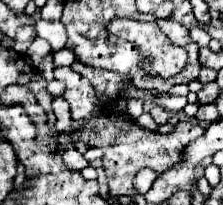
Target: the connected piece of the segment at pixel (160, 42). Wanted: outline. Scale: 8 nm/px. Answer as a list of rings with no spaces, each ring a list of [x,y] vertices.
[[[115,18],[107,24],[109,33],[124,40],[129,40],[141,48],[145,56],[153,56],[153,68],[161,78],[171,78],[183,70],[187,62],[187,52],[179,46],[171,46],[167,36],[159,30],[155,22],[139,22],[131,18]]]

